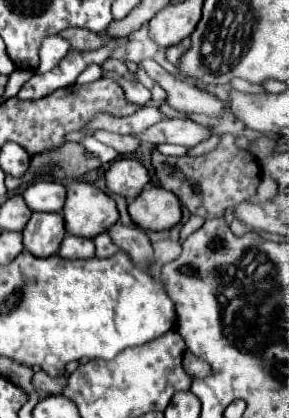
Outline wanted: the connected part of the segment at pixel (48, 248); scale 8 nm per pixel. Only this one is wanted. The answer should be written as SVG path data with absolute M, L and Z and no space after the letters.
M32 213L22 231L24 249L36 257L50 257L58 253L64 239L64 217L60 213Z

